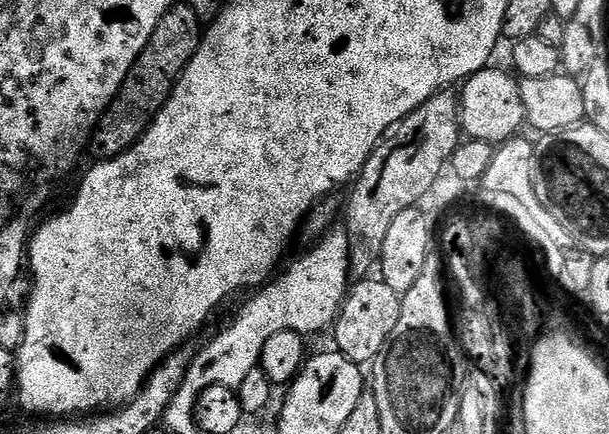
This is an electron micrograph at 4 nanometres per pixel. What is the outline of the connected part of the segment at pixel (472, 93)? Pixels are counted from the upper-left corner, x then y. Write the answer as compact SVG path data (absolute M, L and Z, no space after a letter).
M490 65L461 84L458 120L462 122L462 135L466 139L501 145L521 132L518 130L524 127L526 114L524 103L520 101L519 80L507 71L497 71L494 65Z

